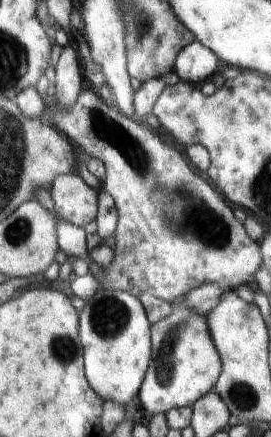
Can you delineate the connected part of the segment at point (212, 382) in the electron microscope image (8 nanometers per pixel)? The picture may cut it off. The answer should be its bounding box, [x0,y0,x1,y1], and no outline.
[141,303,223,414]

